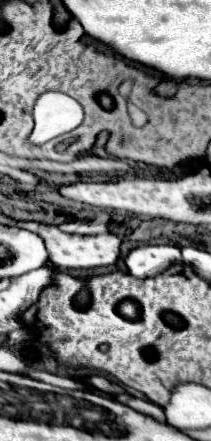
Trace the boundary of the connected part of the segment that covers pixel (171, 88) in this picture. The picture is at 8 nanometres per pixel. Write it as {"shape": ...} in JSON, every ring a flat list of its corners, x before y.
{"shape":[[162,80,162,82,154,88,154,92,156,92,158,96,174,96,176,90,178,90,178,84,172,82,172,80]]}

